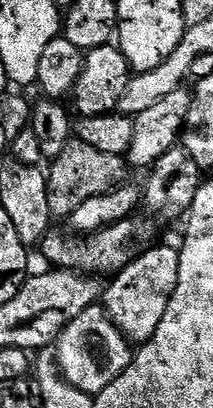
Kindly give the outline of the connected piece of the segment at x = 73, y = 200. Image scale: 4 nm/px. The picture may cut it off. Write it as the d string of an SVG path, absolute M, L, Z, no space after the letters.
M76 138L63 146L63 154L55 158L48 165L45 181L47 182L47 206L51 206L51 214L54 218L68 218L87 198L107 194L113 188L120 188L126 183L125 168L127 160L125 156L115 154L103 154L87 146L87 142Z

